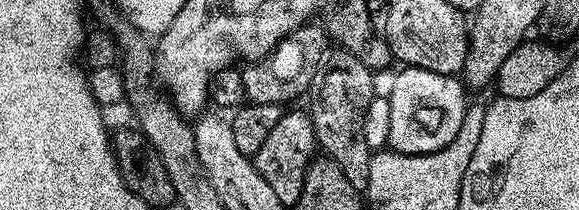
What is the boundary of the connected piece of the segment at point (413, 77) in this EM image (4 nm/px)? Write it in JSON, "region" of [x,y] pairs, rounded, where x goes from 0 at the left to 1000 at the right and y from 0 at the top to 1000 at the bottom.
{"region":[[[706,314],[696,319],[693,333],[696,343],[675,390],[674,424],[670,424],[677,505],[674,610],[670,614],[672,700],[698,738],[729,738],[739,733],[743,719],[756,719],[788,657],[789,619],[801,567],[801,533],[808,500],[807,424],[791,362],[769,362],[753,352],[746,333]]]}

